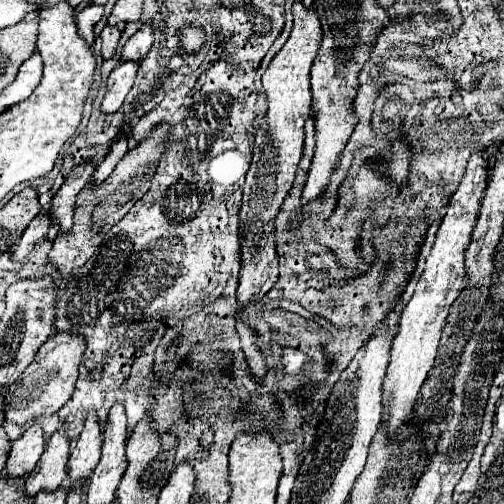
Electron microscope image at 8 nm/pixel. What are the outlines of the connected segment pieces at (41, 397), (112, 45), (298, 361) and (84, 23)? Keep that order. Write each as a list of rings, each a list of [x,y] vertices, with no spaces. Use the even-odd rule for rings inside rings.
[[[55,334],[51,336],[35,354],[35,360],[29,364],[29,368],[19,376],[19,380],[5,390],[5,422],[13,422],[17,426],[23,426],[29,420],[35,420],[39,416],[51,416],[55,414],[71,396],[75,390],[77,380],[77,368],[81,362],[85,350],[85,342],[77,334]]]
[[[107,24],[107,26],[101,30],[101,44],[103,44],[101,54],[103,54],[103,58],[111,58],[111,56],[113,56],[119,38],[121,38],[119,26],[109,26],[109,24]]]
[[[283,348],[281,354],[281,364],[283,364],[283,374],[285,376],[301,376],[301,372],[305,372],[307,364],[311,364],[311,358],[301,352],[299,348]]]
[[[87,6],[77,14],[77,30],[87,44],[93,44],[93,26],[101,20],[101,16],[103,6]]]

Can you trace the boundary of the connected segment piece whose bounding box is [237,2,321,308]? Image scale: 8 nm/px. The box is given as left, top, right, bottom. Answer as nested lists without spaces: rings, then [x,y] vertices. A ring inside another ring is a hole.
[[[295,2],[291,6],[291,14],[293,14],[291,36],[287,38],[285,46],[273,56],[261,78],[263,92],[267,96],[267,114],[263,118],[261,128],[257,128],[255,132],[253,162],[247,172],[243,204],[239,212],[239,222],[241,222],[239,224],[241,278],[237,288],[239,308],[267,294],[279,276],[279,264],[277,264],[275,240],[273,240],[273,220],[283,204],[283,198],[291,190],[297,164],[303,152],[303,140],[305,140],[303,126],[305,120],[309,118],[309,106],[311,106],[309,70],[319,50],[321,22],[319,16],[315,14],[315,8],[307,8],[301,2]]]

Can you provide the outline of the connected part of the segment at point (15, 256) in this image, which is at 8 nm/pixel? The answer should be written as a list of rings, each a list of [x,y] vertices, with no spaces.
[[[41,212],[39,216],[35,216],[35,218],[31,220],[31,224],[27,226],[27,230],[23,232],[19,244],[11,250],[11,260],[13,260],[13,262],[19,262],[19,256],[21,256],[21,260],[23,260],[23,258],[33,250],[33,246],[35,246],[39,240],[45,238],[49,226],[51,226],[51,220],[47,218],[47,212]]]

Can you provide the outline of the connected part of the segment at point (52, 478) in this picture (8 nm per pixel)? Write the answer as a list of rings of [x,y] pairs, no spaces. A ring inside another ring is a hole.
[[[57,430],[45,444],[45,452],[35,470],[25,478],[25,494],[29,498],[35,498],[39,492],[57,490],[67,478],[67,458],[69,442],[63,430]]]

